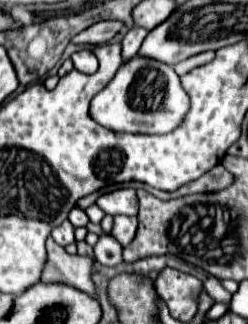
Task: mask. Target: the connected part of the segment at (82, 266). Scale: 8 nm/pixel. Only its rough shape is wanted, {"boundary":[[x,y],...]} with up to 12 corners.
{"boundary":[[46,247],[44,283],[64,283],[98,297],[94,257]]}

